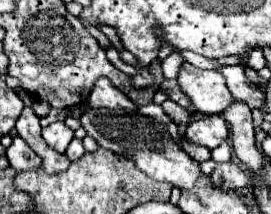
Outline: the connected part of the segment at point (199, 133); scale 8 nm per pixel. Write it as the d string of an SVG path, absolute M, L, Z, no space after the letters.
M219 114L203 116L203 118L199 118L199 120L195 120L195 122L191 122L187 126L185 136L187 136L189 142L201 144L201 146L207 146L209 150L213 150L221 142L227 140L229 126L227 126L227 122Z

